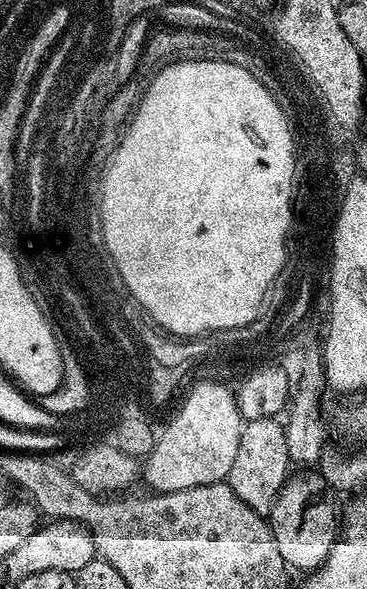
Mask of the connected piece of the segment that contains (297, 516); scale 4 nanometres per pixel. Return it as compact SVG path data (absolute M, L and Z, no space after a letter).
M294 471L287 477L268 522L284 563L291 569L313 571L325 563L340 537L340 513L330 502L326 478L318 471Z

